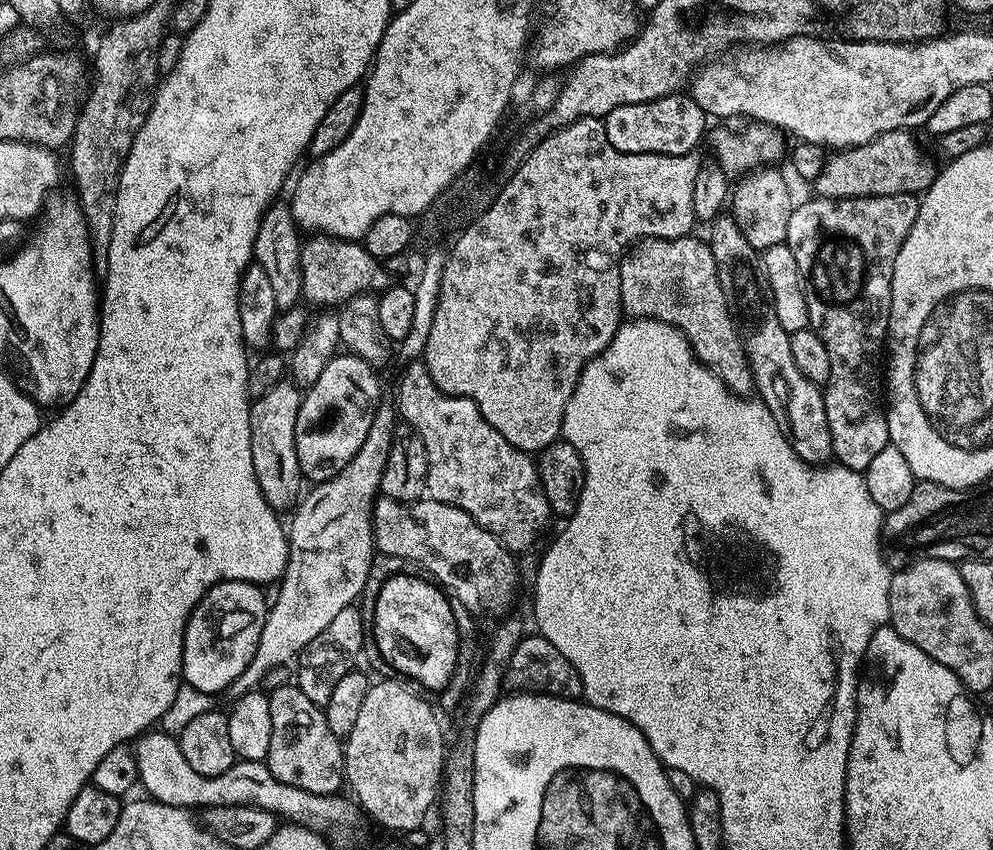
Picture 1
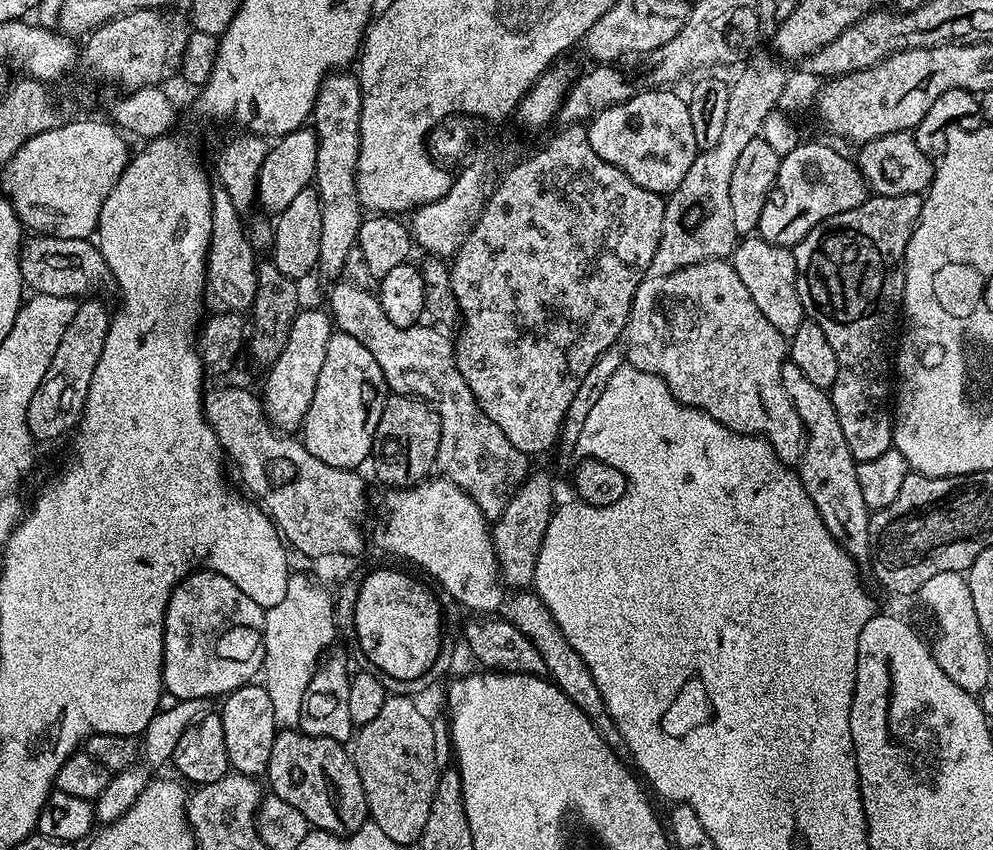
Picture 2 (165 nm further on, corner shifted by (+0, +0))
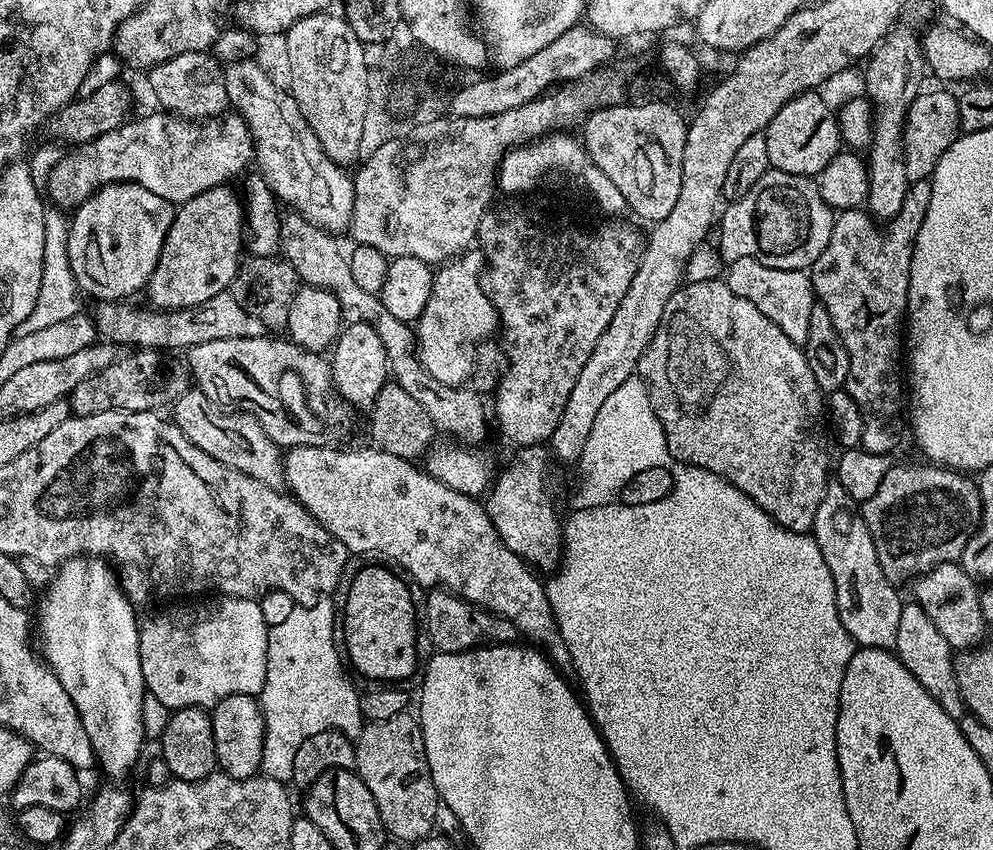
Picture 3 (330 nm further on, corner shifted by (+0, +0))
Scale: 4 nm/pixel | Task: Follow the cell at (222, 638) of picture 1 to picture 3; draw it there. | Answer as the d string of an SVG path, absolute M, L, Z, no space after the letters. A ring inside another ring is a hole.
M217 595L215 598L208 598L205 604L196 604L200 602L172 602L169 608L164 608L161 612L156 612L153 616L148 616L139 621L140 625L140 657L142 658L142 678L147 695L158 698L162 706L169 710L178 708L203 708L211 709L222 698L230 694L246 694L247 696L259 697L262 686L266 682L266 650L268 649L268 630L267 624L262 618L260 609L260 600L249 598L247 596L222 596Z

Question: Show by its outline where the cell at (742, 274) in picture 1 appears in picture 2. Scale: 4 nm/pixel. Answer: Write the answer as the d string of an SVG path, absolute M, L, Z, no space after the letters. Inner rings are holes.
M786 362L782 366L781 386L792 399L794 410L806 429L804 454L798 461L798 475L806 494L814 502L826 530L857 561L869 559L868 554L868 521L870 509L862 498L862 490L858 486L856 473L857 460L850 454L850 446L846 446L846 437L842 435L842 426L838 422L838 414L832 405L832 397L825 389L814 386L798 366Z

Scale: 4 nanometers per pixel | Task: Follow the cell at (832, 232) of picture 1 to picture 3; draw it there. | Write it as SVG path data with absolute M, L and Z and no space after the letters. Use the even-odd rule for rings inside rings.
M918 180L908 185L908 193L906 194L906 198L902 202L901 209L898 210L898 214L895 216L893 220L887 225L888 228L884 232L884 236L882 233L879 232L876 227L878 227L877 221L875 219L870 218L869 213L867 211L861 210L860 208L849 208L847 210L841 211L839 215L835 217L834 223L832 225L832 233L830 234L830 242L826 242L826 250L822 250L822 254L820 257L814 261L810 269L810 279L812 282L812 290L815 296L815 299L818 301L819 304L822 306L826 306L826 311L830 314L831 321L834 322L834 330L838 330L838 338L842 338L842 346L846 346L846 354L850 354L850 374L846 378L846 382L844 383L843 390L848 392L850 398L857 403L858 410L861 411L861 420L862 420L862 432L861 432L861 440L859 442L859 447L865 448L870 454L882 454L883 456L888 456L892 454L892 451L895 450L896 447L900 444L900 427L905 427L906 424L906 384L905 381L902 379L902 372L900 376L900 344L902 348L902 325L905 323L906 320L906 313L908 310L908 287L910 286L910 262L912 261L912 247L914 246L914 242L916 241L916 235L918 234L918 230L922 226L922 218L926 218L926 209L930 206L930 194L932 193L932 185L929 183L928 180Z

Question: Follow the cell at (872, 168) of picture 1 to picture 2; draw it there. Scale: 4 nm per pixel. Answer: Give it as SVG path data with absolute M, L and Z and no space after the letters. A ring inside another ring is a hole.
M801 142L794 150L785 152L780 157L776 181L766 198L766 206L762 208L758 235L766 242L793 249L798 242L802 242L802 238L806 238L810 230L814 230L814 226L829 220L831 216L837 216L846 210L854 210L864 203L869 195L870 189L864 182L864 176L853 161L851 164L842 153L835 152L828 144Z

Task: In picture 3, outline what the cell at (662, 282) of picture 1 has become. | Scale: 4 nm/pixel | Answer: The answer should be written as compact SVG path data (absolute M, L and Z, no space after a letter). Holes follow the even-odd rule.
M717 278L717 279L715 279L715 280L706 280L706 281L694 281L694 282L688 282L688 283L685 283L685 284L684 284L684 285L683 285L683 286L681 286L681 287L680 287L680 288L679 288L679 289L678 289L678 291L677 291L677 292L675 292L675 294L674 294L674 295L672 295L672 297L671 297L671 298L670 298L670 302L666 302L666 310L665 310L665 311L664 311L664 313L663 313L663 314L662 314L662 322L661 322L661 323L660 323L660 325L659 325L659 326L658 326L658 330L657 330L657 331L656 331L656 332L655 332L655 334L654 334L654 335L653 335L653 336L652 336L652 341L651 341L651 342L650 342L650 343L648 343L648 345L647 345L647 346L646 346L646 350L645 350L645 351L644 351L644 353L643 353L643 354L642 354L642 358L641 358L641 359L640 359L640 366L639 366L639 369L638 369L638 376L639 376L639 379L641 379L641 380L643 380L643 381L644 381L644 383L645 383L645 384L647 384L647 386L648 386L648 390L649 390L649 391L648 391L648 397L649 397L649 398L650 398L650 402L651 402L651 403L652 403L652 409L653 409L653 410L655 410L655 412L656 412L656 417L657 417L657 418L658 418L658 419L659 419L659 420L660 420L660 431L661 431L661 433L662 433L662 439L663 439L663 440L664 440L664 441L665 441L665 442L667 442L667 443L668 443L668 451L669 451L669 453L671 453L671 455L672 455L672 456L673 456L673 457L674 457L674 456L675 456L675 455L676 455L676 456L677 456L677 458L678 458L678 459L677 459L677 461L680 461L680 462L683 462L683 463L686 463L686 464L693 464L693 466L694 466L694 467L696 467L696 468L705 468L705 469L706 469L706 470L710 470L710 471L711 471L711 472L713 472L713 473L714 473L714 474L718 474L718 475L719 475L719 476L721 476L721 477L722 477L722 478L726 478L726 479L727 479L727 480L729 480L729 481L730 481L730 482L731 482L731 483L732 483L732 484L733 484L733 485L734 485L734 486L738 486L738 490L742 490L742 491L743 491L743 492L745 492L745 494L746 494L746 495L748 495L748 496L749 496L749 498L751 498L751 500L753 500L753 501L754 501L754 502L758 502L758 506L762 506L762 508L763 508L763 509L764 509L764 510L766 510L766 512L767 512L767 513L768 513L768 514L770 514L770 515L771 515L771 516L773 516L773 518L775 518L775 520L777 520L777 521L778 521L778 523L780 523L780 525L782 525L782 527L783 527L783 528L789 528L789 529L790 529L790 530L794 530L794 531L795 531L795 532L808 532L808 531L809 531L809 529L811 529L811 526L812 526L812 523L813 523L813 522L814 522L814 514L815 514L815 513L816 513L816 511L817 511L817 510L818 510L818 502L822 502L822 498L823 498L823 497L824 497L824 493L825 493L825 492L827 492L827 490L828 490L828 485L829 485L829 483L830 483L830 460L829 460L829 464L828 464L828 442L829 442L829 443L830 443L830 432L829 432L829 429L828 429L828 428L827 428L827 427L826 427L826 396L825 396L825 393L823 393L823 392L821 392L821 391L820 391L820 387L819 387L819 386L818 386L818 382L814 382L814 370L810 370L810 362L809 362L809 361L808 361L808 358L807 358L807 355L806 355L806 352L805 352L805 349L804 349L804 348L803 348L803 347L801 347L801 345L798 345L798 344L795 344L795 343L794 343L794 342L790 342L790 338L786 338L786 334L782 334L782 330L778 330L778 326L774 326L774 322L770 322L770 318L766 318L766 314L762 314L762 310L758 310L758 306L754 306L754 302L746 302L746 298L742 298L742 297L741 297L741 296L739 296L739 295L738 295L738 294L734 294L734 290L730 290L730 286L729 286L729 285L728 285L728 283L727 283L727 282L725 282L725 281L724 281L724 280L723 280L723 279L720 279L720 278Z

